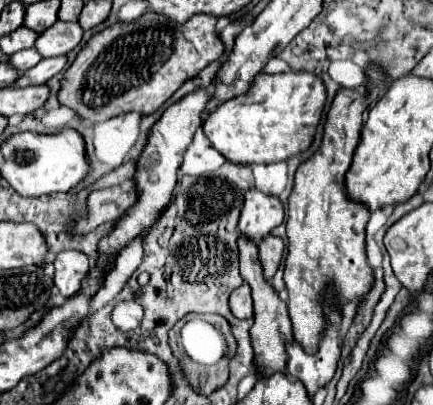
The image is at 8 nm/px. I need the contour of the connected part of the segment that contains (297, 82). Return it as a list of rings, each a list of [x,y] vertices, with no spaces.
[[[259,72],[249,90],[223,102],[203,122],[203,132],[229,162],[271,164],[305,152],[315,136],[315,128],[325,104],[325,86],[319,76],[307,72],[265,74]]]

